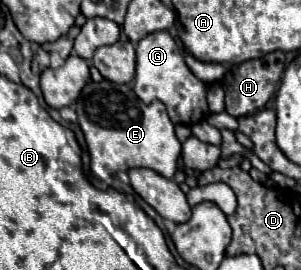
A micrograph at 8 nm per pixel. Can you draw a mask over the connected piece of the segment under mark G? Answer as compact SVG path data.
M167 30L153 32L137 44L137 74L133 90L145 104L161 100L167 106L173 124L193 126L207 118L207 84L189 70L181 46Z

